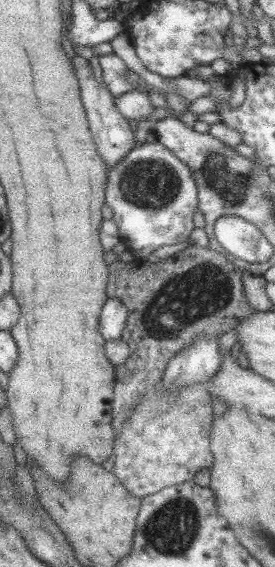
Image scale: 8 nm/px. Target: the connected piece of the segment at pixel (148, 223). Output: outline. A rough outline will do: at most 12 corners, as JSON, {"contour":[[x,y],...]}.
{"contour":[[162,144],[106,170],[105,205],[129,256],[188,238],[192,171]]}

